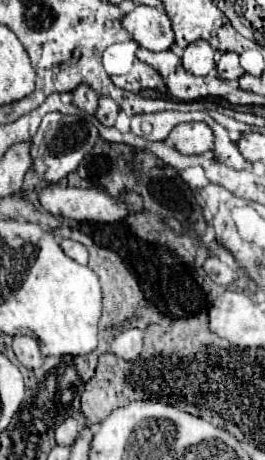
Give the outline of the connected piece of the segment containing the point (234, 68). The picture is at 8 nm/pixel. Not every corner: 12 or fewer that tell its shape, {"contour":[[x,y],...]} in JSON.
{"contour":[[221,54],[217,74],[223,80],[239,80],[245,74],[239,56]]}

